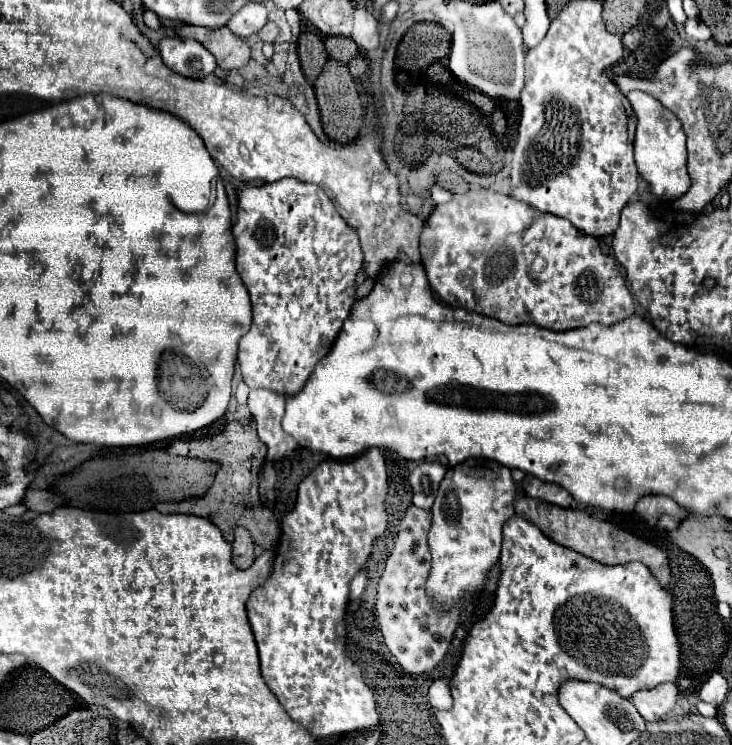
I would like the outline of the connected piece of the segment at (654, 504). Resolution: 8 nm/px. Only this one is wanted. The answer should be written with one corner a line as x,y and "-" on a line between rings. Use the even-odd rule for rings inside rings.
643,496
635,506
635,514
641,516
641,519
651,526
656,526
657,520
663,514
669,514
681,520
687,516
687,512
667,496

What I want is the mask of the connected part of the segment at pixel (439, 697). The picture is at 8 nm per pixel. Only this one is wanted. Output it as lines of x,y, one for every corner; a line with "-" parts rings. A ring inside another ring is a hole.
435,680
429,686
429,694
427,696
429,696
429,704
435,710
451,710
451,706
453,706
449,684
445,680

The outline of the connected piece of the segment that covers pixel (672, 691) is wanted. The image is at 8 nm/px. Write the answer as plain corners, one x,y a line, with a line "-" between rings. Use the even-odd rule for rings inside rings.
663,684
651,690
639,690
633,694
631,700
647,722
655,722
673,710
677,702
677,694
679,688
675,684

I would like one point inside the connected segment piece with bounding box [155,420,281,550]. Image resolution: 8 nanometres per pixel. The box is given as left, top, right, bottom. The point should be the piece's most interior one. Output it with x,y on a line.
233,500

